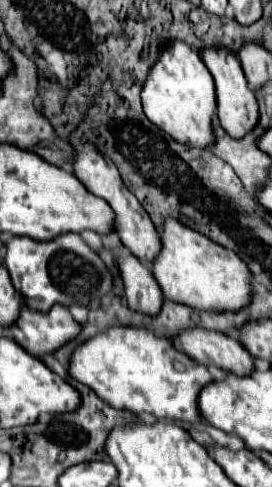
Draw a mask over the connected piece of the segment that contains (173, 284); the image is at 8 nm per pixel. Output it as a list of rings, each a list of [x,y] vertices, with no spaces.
[[[166,217],[164,223],[158,227],[160,233],[160,253],[152,259],[152,275],[158,281],[162,293],[166,299],[172,301],[182,301],[184,305],[196,307],[196,309],[216,309],[216,311],[238,311],[240,307],[248,305],[250,301],[250,275],[248,275],[248,267],[246,263],[230,249],[210,241],[206,235],[198,233],[196,229],[184,225],[182,221],[174,219],[174,217]]]

